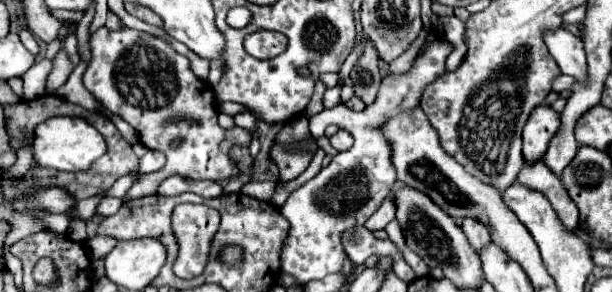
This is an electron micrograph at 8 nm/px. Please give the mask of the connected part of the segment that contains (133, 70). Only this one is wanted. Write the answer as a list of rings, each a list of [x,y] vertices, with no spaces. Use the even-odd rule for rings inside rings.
[[[99,28],[91,36],[89,46],[91,62],[83,74],[85,88],[109,112],[129,122],[151,150],[161,150],[167,156],[167,164],[159,172],[145,174],[137,184],[131,186],[123,200],[155,194],[161,178],[169,178],[173,174],[191,180],[225,180],[238,175],[237,166],[229,158],[229,150],[233,146],[249,146],[251,134],[239,126],[223,130],[217,124],[217,110],[213,104],[215,96],[211,86],[191,72],[187,56],[175,52],[163,38],[133,28]],[[175,140],[181,140],[181,144],[171,148]]]

